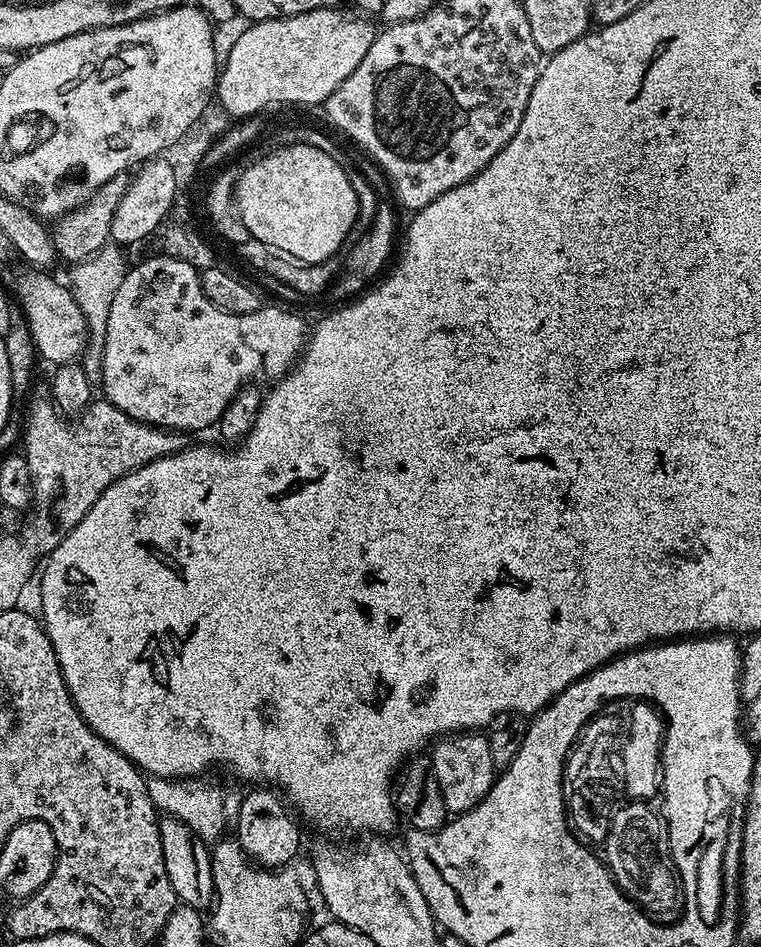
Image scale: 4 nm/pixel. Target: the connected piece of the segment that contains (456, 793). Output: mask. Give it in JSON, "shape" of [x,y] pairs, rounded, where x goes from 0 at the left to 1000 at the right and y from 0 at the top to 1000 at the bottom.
{"shape":[[[625,771],[601,773],[574,780],[566,790],[568,815],[573,818],[573,825],[581,834],[581,847],[586,847],[590,859],[616,857],[628,851],[628,847],[639,843],[654,818],[648,801],[644,800],[640,776]]]}

